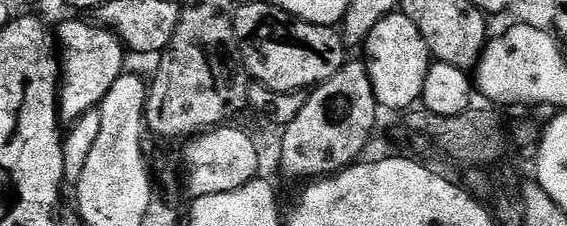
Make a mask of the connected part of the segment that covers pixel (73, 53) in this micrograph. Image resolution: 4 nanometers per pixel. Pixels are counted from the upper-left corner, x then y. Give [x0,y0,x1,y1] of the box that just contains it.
[55,17,126,125]

